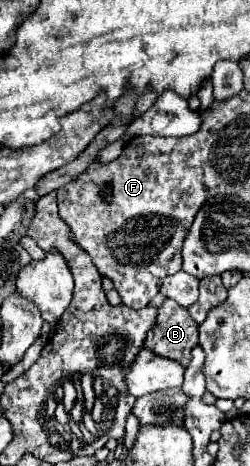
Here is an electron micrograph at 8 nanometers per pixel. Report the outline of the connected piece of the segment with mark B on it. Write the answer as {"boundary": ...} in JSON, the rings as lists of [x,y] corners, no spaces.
{"boundary":[[[170,298],[158,308],[158,318],[146,334],[144,346],[154,354],[174,360],[186,368],[190,362],[190,350],[198,344],[198,324],[190,318],[188,310],[170,302]]]}

